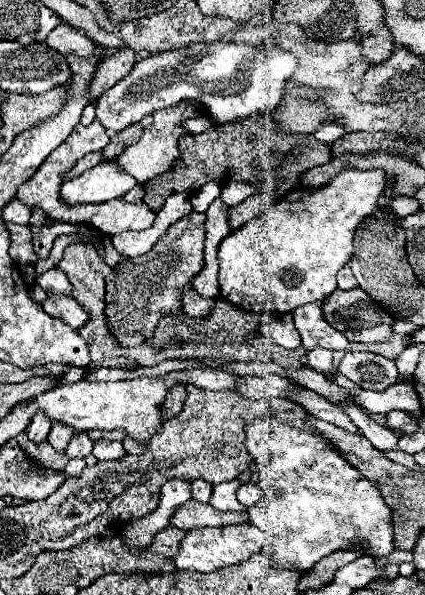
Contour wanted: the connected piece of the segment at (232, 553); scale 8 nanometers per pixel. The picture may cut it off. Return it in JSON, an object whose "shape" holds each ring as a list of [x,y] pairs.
{"shape":[[[241,523],[241,525],[227,525],[227,527],[199,527],[187,531],[183,537],[183,543],[179,547],[179,553],[175,557],[175,567],[177,569],[189,569],[189,571],[199,571],[199,573],[211,573],[221,567],[235,565],[239,561],[249,559],[255,551],[261,549],[265,533],[251,525],[251,523]]]}

